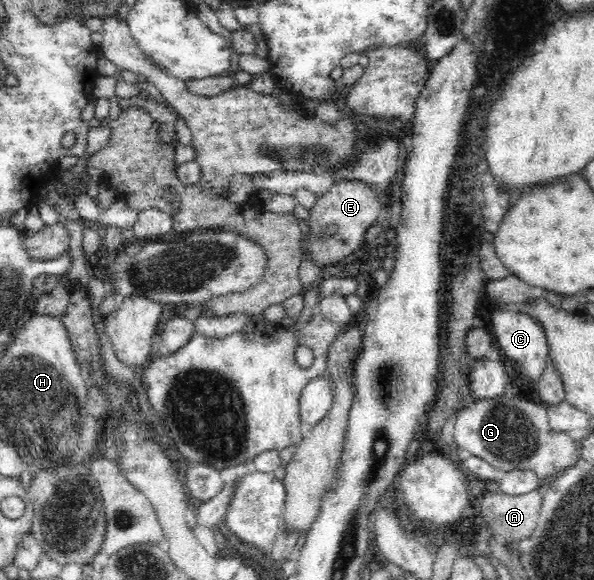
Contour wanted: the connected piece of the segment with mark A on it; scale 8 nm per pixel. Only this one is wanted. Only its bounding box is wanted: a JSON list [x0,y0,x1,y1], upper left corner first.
[481,490,541,546]

